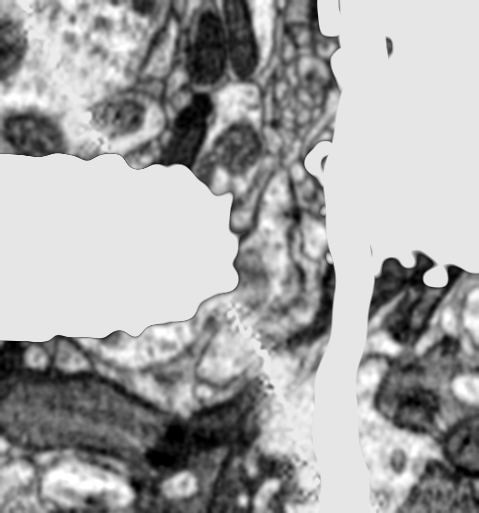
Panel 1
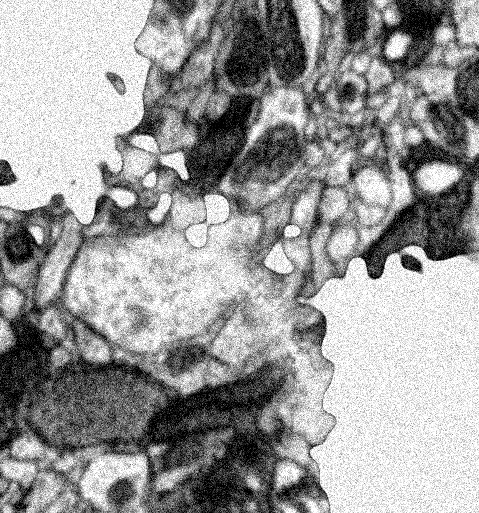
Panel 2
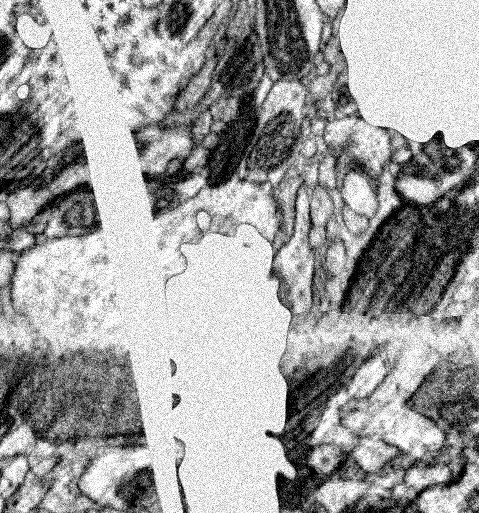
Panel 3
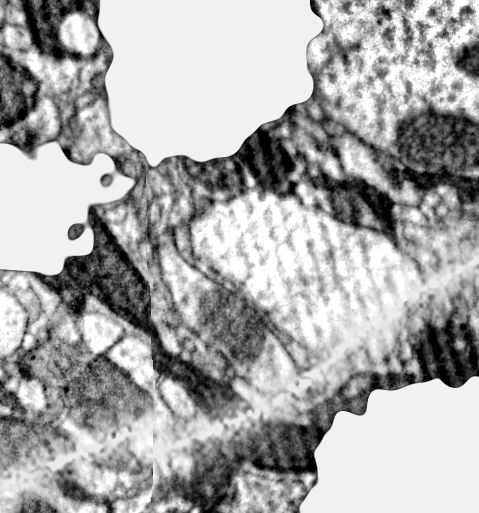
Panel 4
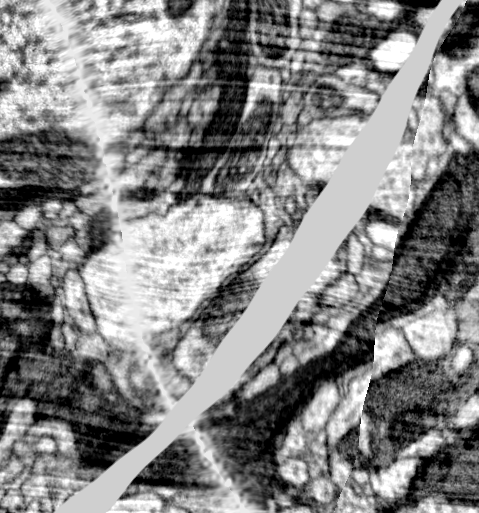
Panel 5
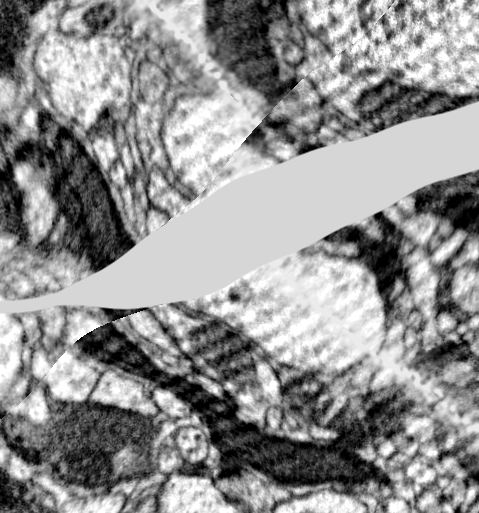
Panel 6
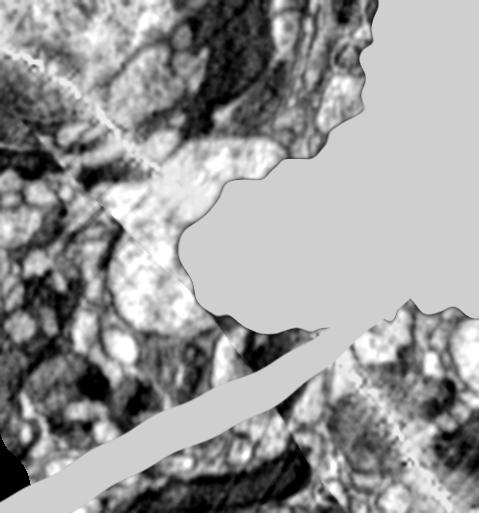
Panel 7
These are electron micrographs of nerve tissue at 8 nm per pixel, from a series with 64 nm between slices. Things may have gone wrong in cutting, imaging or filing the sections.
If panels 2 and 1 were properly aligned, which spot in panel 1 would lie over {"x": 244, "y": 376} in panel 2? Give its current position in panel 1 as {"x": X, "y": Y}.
{"x": 232, "y": 398}

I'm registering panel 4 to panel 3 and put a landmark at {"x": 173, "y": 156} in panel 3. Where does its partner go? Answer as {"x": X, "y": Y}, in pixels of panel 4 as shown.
{"x": 329, "y": 157}

